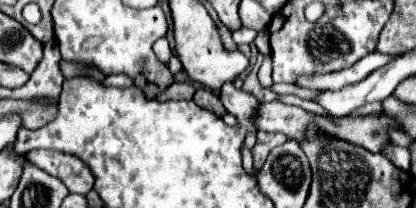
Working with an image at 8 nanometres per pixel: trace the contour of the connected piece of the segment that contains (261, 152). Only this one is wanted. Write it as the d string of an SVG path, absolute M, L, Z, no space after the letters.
M258 131L258 137L256 137L256 145L254 145L254 149L252 149L252 157L254 157L254 169L258 171L262 165L264 165L264 161L266 161L266 157L268 157L268 153L274 149L274 147L278 147L278 145L282 145L282 143L286 143L286 135L282 135L282 133L266 133L266 131Z

